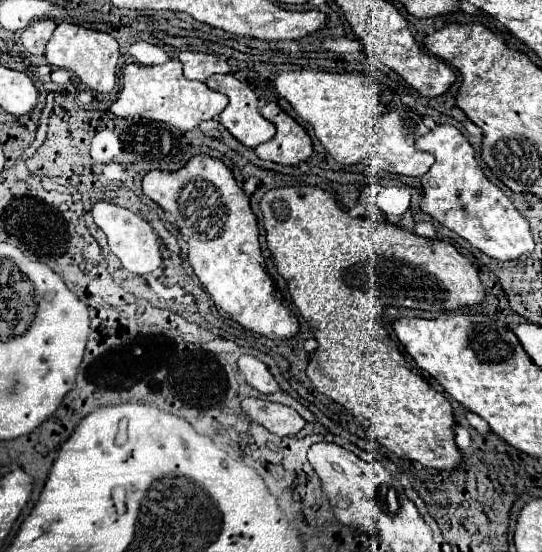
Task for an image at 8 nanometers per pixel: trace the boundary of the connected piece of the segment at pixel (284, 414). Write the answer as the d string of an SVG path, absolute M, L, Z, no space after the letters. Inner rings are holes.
M243 399L241 407L255 423L281 437L299 433L307 423L295 409L281 403L271 403L263 399Z

